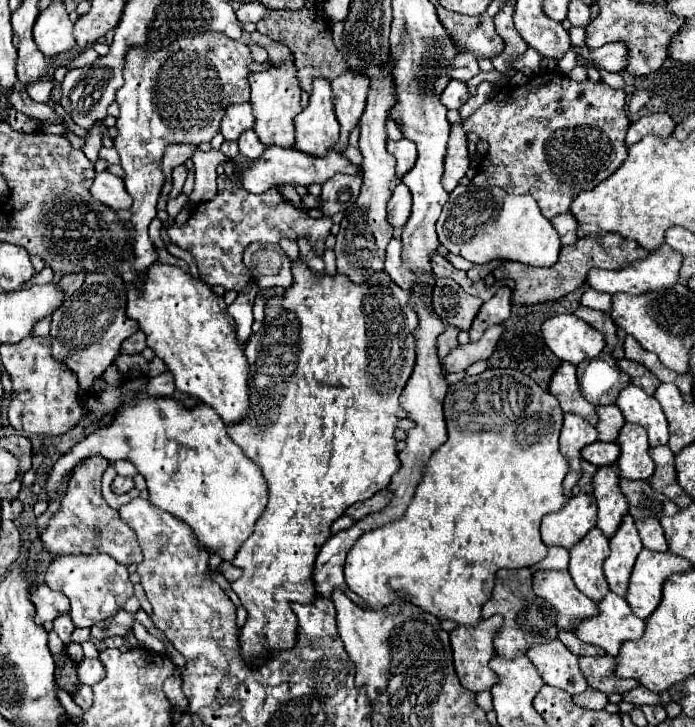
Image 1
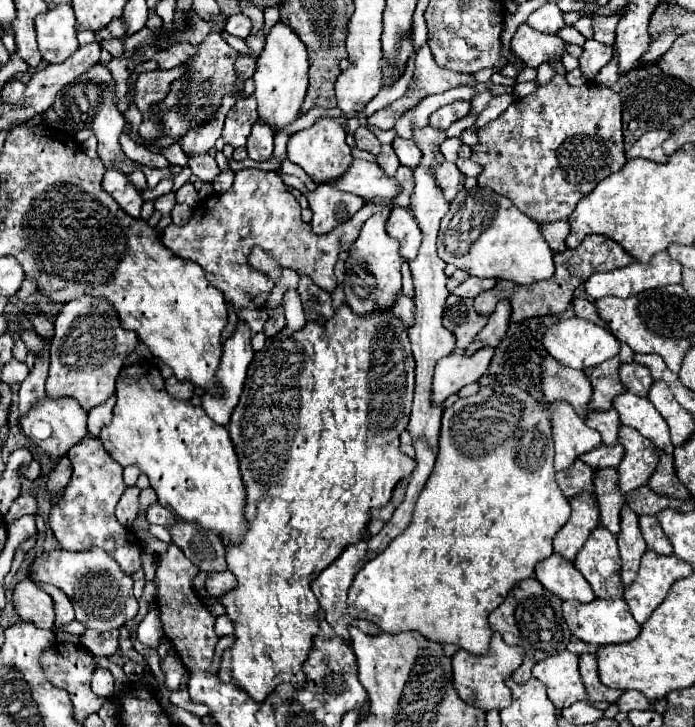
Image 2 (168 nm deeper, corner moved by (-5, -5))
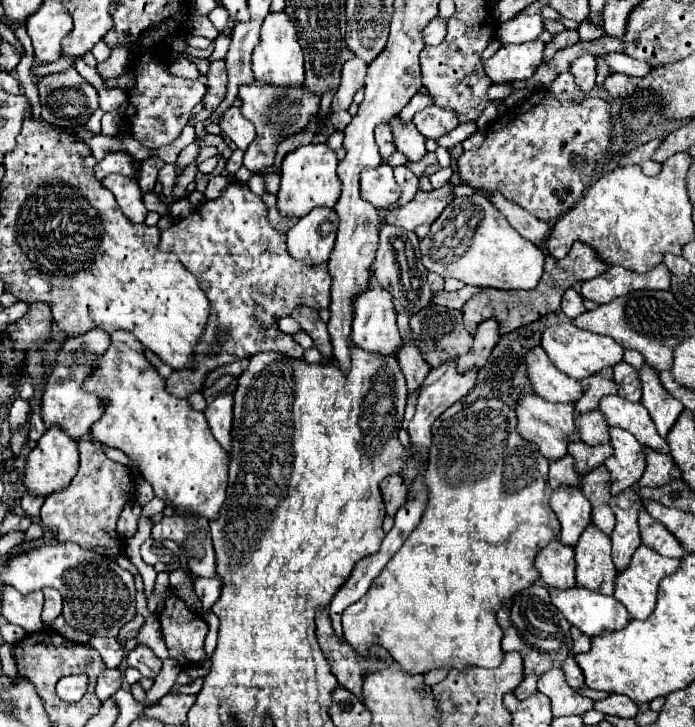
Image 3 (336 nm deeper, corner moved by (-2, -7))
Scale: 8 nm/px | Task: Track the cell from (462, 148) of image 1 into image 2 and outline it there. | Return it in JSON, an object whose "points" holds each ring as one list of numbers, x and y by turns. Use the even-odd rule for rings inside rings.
{"points":[[451,162,437,164,433,168,433,178,437,178,437,186,441,186,441,192,445,194,447,202,451,202,457,196,457,192,463,190,465,184,465,176]]}

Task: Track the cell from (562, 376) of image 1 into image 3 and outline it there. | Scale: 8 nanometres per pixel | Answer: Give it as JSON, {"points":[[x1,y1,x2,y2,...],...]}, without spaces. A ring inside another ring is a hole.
{"points":[[534,348,530,356,526,356,528,376,532,382,532,388,538,396,542,396,548,402,578,402,582,398,582,384,564,372,558,372,546,356,542,348]]}

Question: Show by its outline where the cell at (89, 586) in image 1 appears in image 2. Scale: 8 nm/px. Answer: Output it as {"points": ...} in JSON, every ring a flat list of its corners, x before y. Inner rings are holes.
{"points":[[55,548,37,556,29,568,33,582,43,582,61,588,67,598,73,602,75,620,91,630,115,630,125,626,131,618,137,616,139,604,133,596,133,578,125,574,121,566,105,554,105,550,77,550,67,552]]}

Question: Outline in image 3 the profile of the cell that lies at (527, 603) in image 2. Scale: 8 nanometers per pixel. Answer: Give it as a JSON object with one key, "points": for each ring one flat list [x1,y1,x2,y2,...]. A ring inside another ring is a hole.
{"points":[[532,584,530,588,514,594,510,602,500,608,496,616,504,638,502,638,502,650,504,652,520,652,524,660,524,680,514,690,518,700,524,700,536,690,536,680,542,672,550,668,560,668,564,660,570,654,572,638,570,638,570,624,564,620,564,616,558,612,558,608,550,602,548,588,542,584]]}

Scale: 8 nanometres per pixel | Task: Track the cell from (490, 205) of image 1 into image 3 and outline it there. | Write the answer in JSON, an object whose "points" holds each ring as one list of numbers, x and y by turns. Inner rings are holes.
{"points":[[474,192,472,196,454,198,444,212,432,222,430,234,420,242,420,254,426,270,444,278,456,278,464,284,500,290,532,290,544,272,544,252,522,238,506,216,488,200]]}

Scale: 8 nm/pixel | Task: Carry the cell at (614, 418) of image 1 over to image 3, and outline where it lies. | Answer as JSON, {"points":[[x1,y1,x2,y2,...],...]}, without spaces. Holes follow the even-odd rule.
{"points":[[600,410,588,412,586,416,578,416,576,426,578,426,582,442,586,442,588,446,598,446,598,444,610,442,610,434,608,434,610,426]]}

